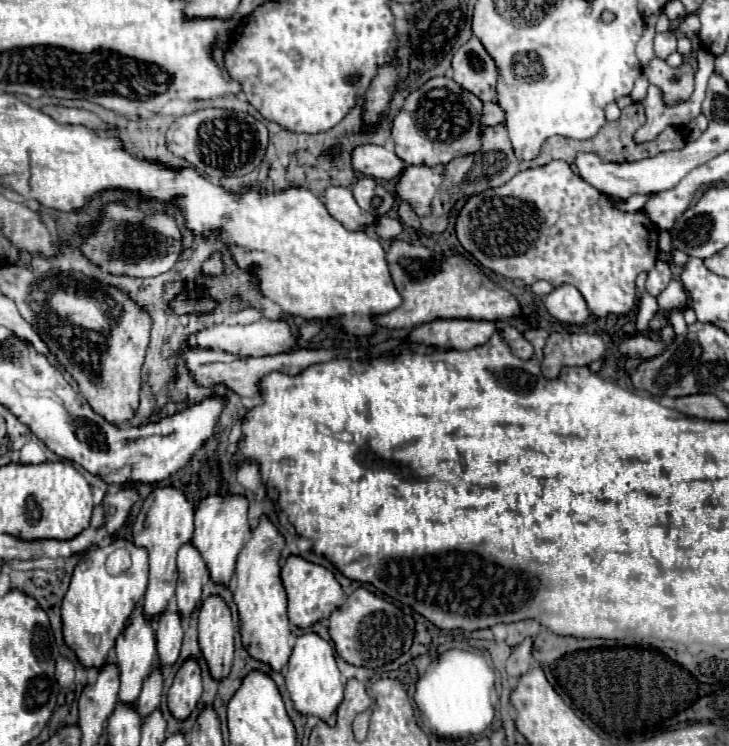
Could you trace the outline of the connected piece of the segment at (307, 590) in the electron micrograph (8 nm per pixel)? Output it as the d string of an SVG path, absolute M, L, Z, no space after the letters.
M288 556L282 566L282 582L288 594L288 616L294 626L306 628L318 620L326 620L332 610L336 610L344 602L344 592L334 578L334 574L314 562L304 560L302 556Z

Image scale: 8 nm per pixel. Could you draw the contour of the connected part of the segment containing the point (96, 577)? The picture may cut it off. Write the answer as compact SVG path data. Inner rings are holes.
M114 540L108 546L88 550L80 558L62 602L62 628L66 644L76 652L78 660L86 668L90 666L102 668L108 662L110 650L114 648L118 634L126 628L130 612L146 592L146 582L148 582L148 552L146 548L140 548L130 540ZM120 546L126 546L130 550L132 566L124 574L110 576L104 564L108 554Z

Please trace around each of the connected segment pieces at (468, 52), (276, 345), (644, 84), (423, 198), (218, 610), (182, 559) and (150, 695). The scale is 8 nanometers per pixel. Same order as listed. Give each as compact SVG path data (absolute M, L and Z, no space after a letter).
M472 36L452 58L454 80L482 102L496 100L498 70L492 56L488 56L482 42Z
M260 318L254 324L248 326L228 326L228 324L218 324L210 326L206 330L200 330L188 338L190 346L200 346L200 348L210 348L210 350L224 350L232 352L238 356L266 356L266 354L282 354L290 352L296 346L296 334L292 326L286 320L268 320Z
M642 74L642 76L636 80L636 84L634 84L634 90L632 90L630 98L632 98L632 100L644 100L646 90L648 90L648 80L646 80L646 76Z
M408 166L398 180L396 194L404 198L418 214L418 208L426 210L432 202L440 182L442 182L444 166Z
M208 596L198 616L198 640L214 678L230 674L234 658L234 624L230 606L220 596Z
M192 542L184 544L178 552L178 586L176 586L176 608L182 616L190 616L190 612L196 608L202 596L202 578L208 574L208 568L204 564L204 558L196 548L192 548Z
M156 664L152 668L152 672L148 674L148 678L144 680L142 684L142 692L138 696L138 702L136 702L136 708L142 716L148 716L158 704L160 704L160 694L162 694L162 684L164 684L164 678L162 678L162 668Z

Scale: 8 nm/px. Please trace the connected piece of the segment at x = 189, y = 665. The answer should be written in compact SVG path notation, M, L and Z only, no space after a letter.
M194 658L182 662L180 670L174 676L174 682L168 690L168 706L176 718L188 718L196 708L198 698L202 696L202 676L200 664Z

